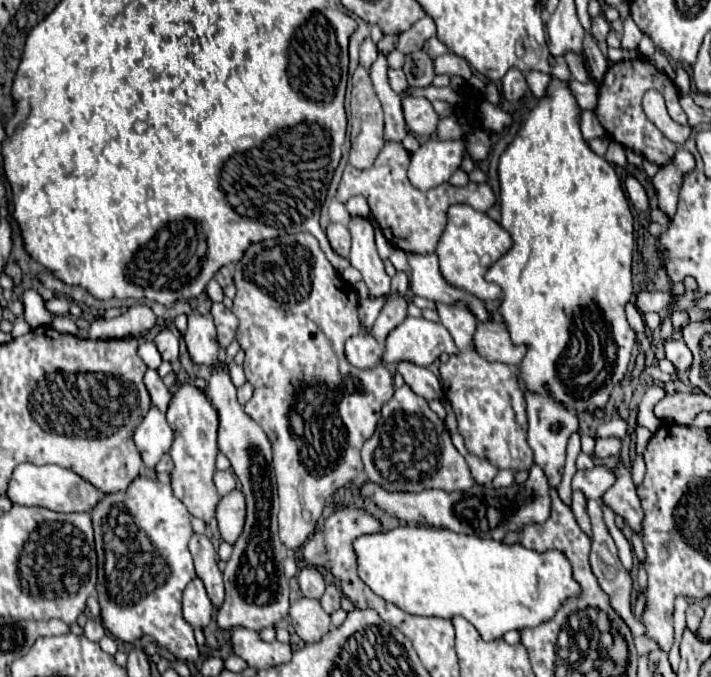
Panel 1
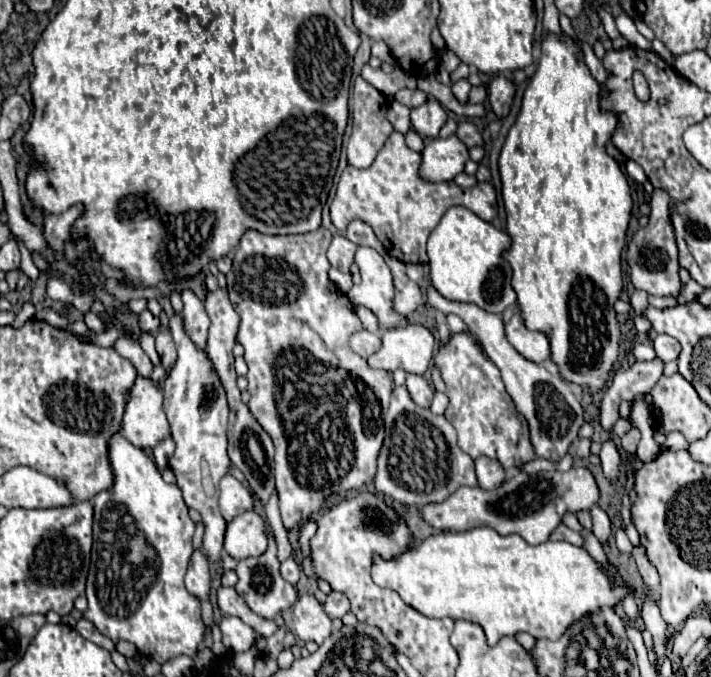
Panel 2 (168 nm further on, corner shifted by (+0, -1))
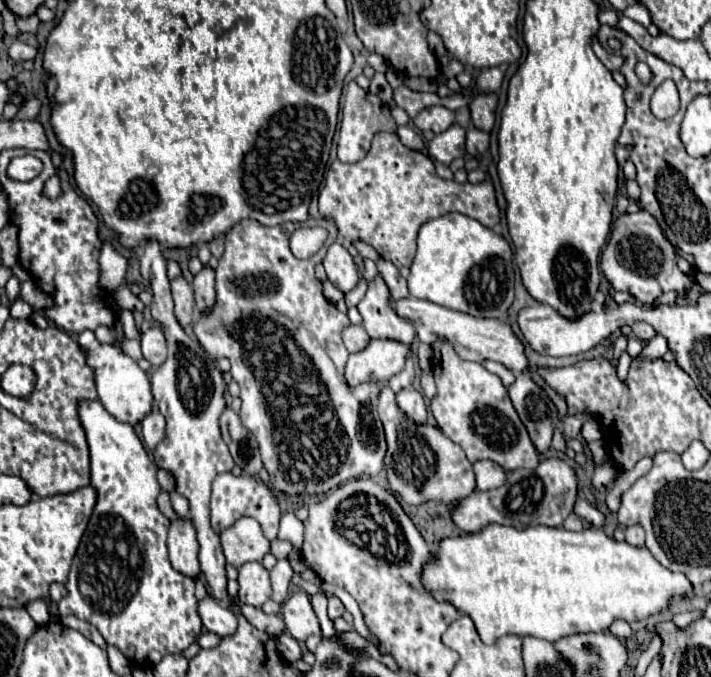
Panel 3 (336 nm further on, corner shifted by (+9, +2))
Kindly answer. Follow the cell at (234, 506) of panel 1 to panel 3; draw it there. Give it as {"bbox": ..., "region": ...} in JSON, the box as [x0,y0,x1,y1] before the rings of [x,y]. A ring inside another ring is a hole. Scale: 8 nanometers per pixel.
{"bbox":[220,517,270,569],"region":[[[240,517],[232,527],[220,533],[224,557],[236,569],[248,561],[262,561],[270,553],[270,539],[264,537],[262,527],[252,517]]]}

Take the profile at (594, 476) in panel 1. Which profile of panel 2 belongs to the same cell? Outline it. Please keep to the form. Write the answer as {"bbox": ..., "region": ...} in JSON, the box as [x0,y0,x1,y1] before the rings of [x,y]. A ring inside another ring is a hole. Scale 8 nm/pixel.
{"bbox":[423,468,599,544],"region":[[[571,468],[569,472],[553,470],[553,472],[537,472],[537,474],[519,472],[495,490],[483,490],[479,486],[461,488],[441,504],[427,504],[423,508],[423,516],[433,528],[439,528],[439,530],[461,532],[461,530],[471,530],[471,528],[477,528],[477,526],[489,526],[489,528],[497,530],[501,536],[519,534],[529,544],[541,544],[541,542],[549,540],[551,532],[561,524],[565,512],[577,514],[579,510],[589,510],[593,504],[597,504],[597,500],[599,500],[599,488],[597,488],[593,474],[587,468]]]}

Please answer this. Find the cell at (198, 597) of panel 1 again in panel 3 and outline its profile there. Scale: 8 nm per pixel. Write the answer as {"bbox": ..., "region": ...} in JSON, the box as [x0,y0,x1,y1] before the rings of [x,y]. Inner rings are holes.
{"bbox":[168,519,200,579],"region":[[[190,519],[172,521],[168,533],[168,551],[170,551],[170,563],[178,573],[190,579],[198,579],[200,575],[198,541]]]}

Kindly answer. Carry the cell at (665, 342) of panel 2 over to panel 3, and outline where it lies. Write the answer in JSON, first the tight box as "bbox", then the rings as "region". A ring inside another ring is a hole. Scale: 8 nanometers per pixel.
{"bbox":[632,323,656,341],"region":[[[636,323],[636,325],[632,325],[632,331],[640,341],[650,341],[656,337],[656,331],[648,323]]]}

